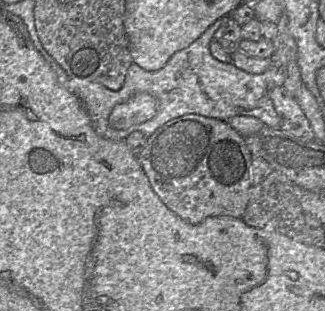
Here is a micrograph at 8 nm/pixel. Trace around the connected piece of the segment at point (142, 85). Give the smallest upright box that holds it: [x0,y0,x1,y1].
[68,16,283,141]

